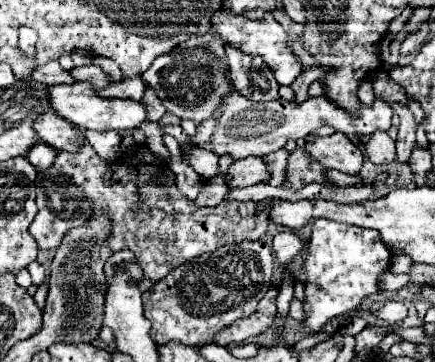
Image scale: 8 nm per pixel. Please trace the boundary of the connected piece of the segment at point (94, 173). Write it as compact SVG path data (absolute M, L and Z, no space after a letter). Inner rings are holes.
M89 143L81 145L81 151L67 153L59 151L53 167L37 173L37 217L29 227L29 233L35 237L39 249L43 251L55 251L65 233L77 225L83 225L89 221L91 215L99 215L105 211L113 223L113 235L107 239L107 245L113 251L131 249L135 253L135 259L141 263L141 269L145 271L145 277L151 281L163 279L171 269L177 265L203 255L213 253L217 247L223 247L225 243L241 243L245 239L257 241L261 235L265 235L269 217L267 211L257 213L257 203L219 203L217 207L195 207L193 201L181 195L177 185L173 183L173 175L167 177L163 171L169 171L167 163L163 163L159 157L155 157L147 147L139 147L135 155L125 157L115 163L103 161Z

